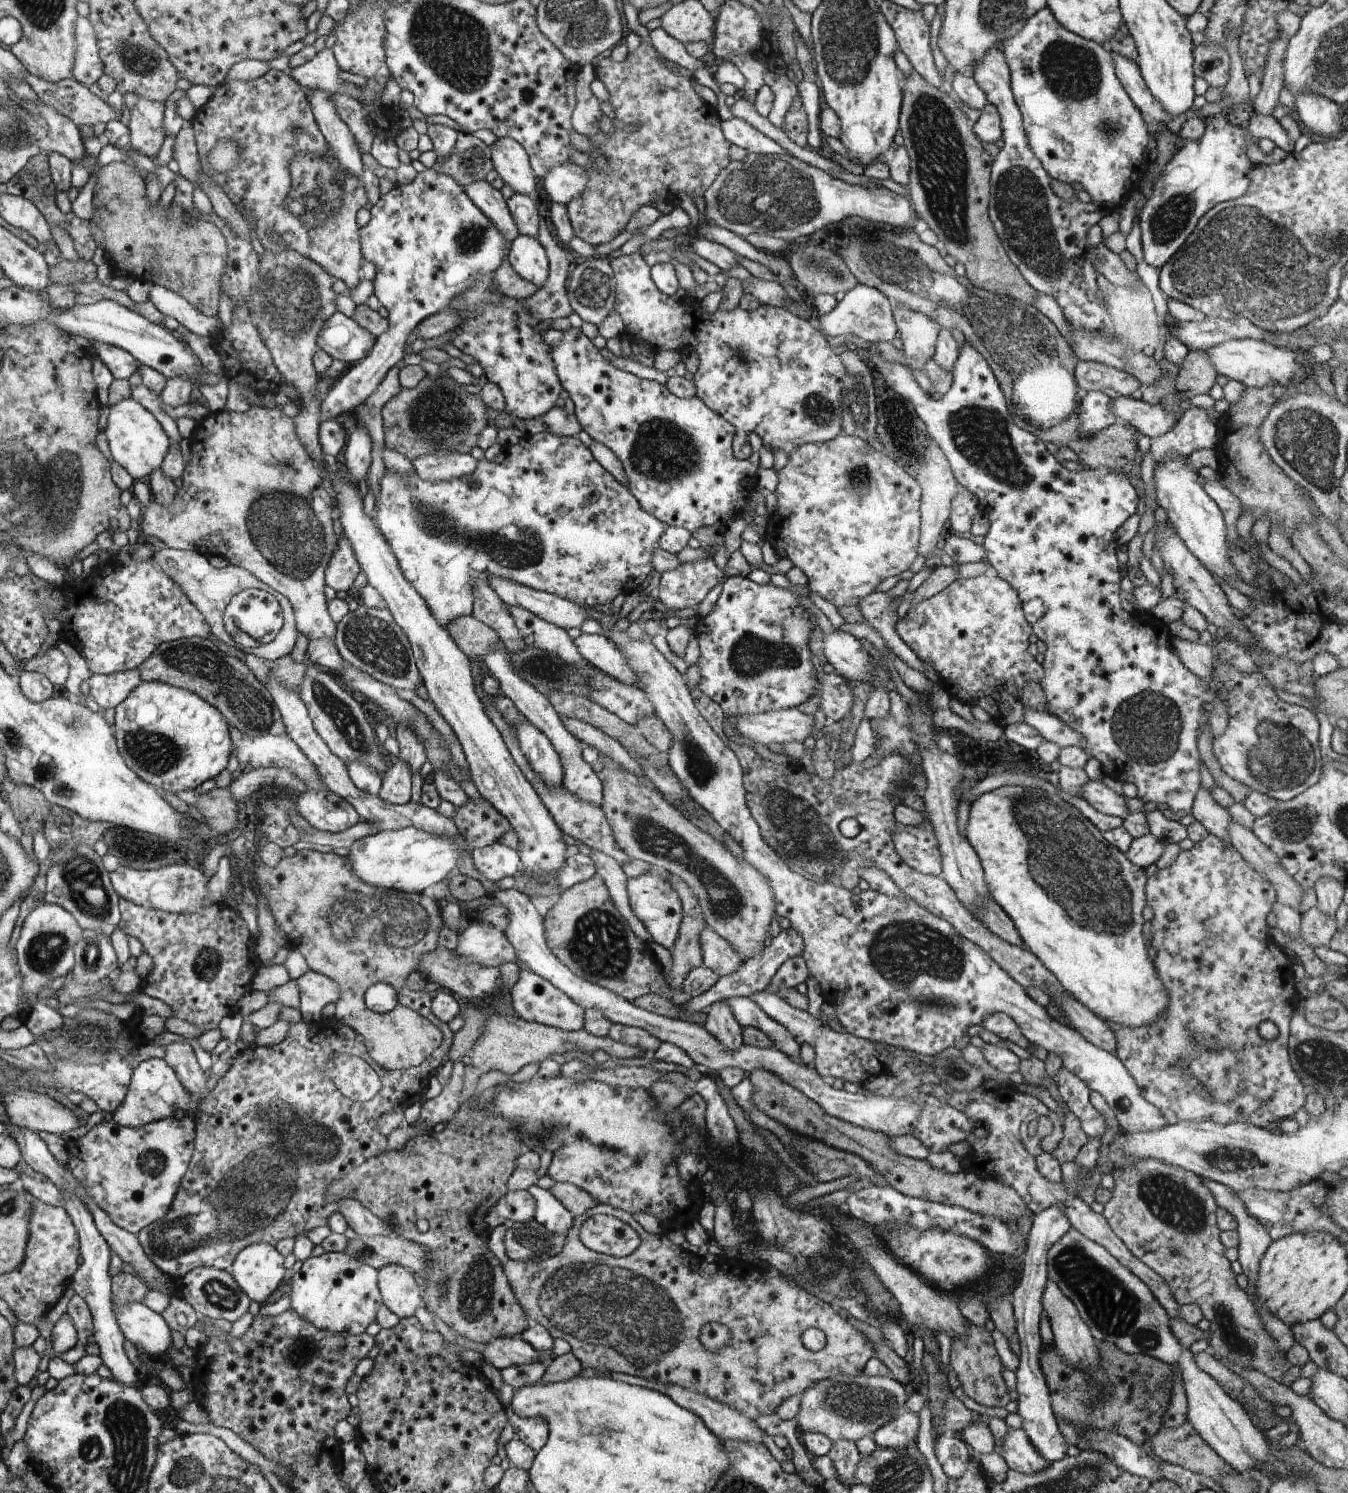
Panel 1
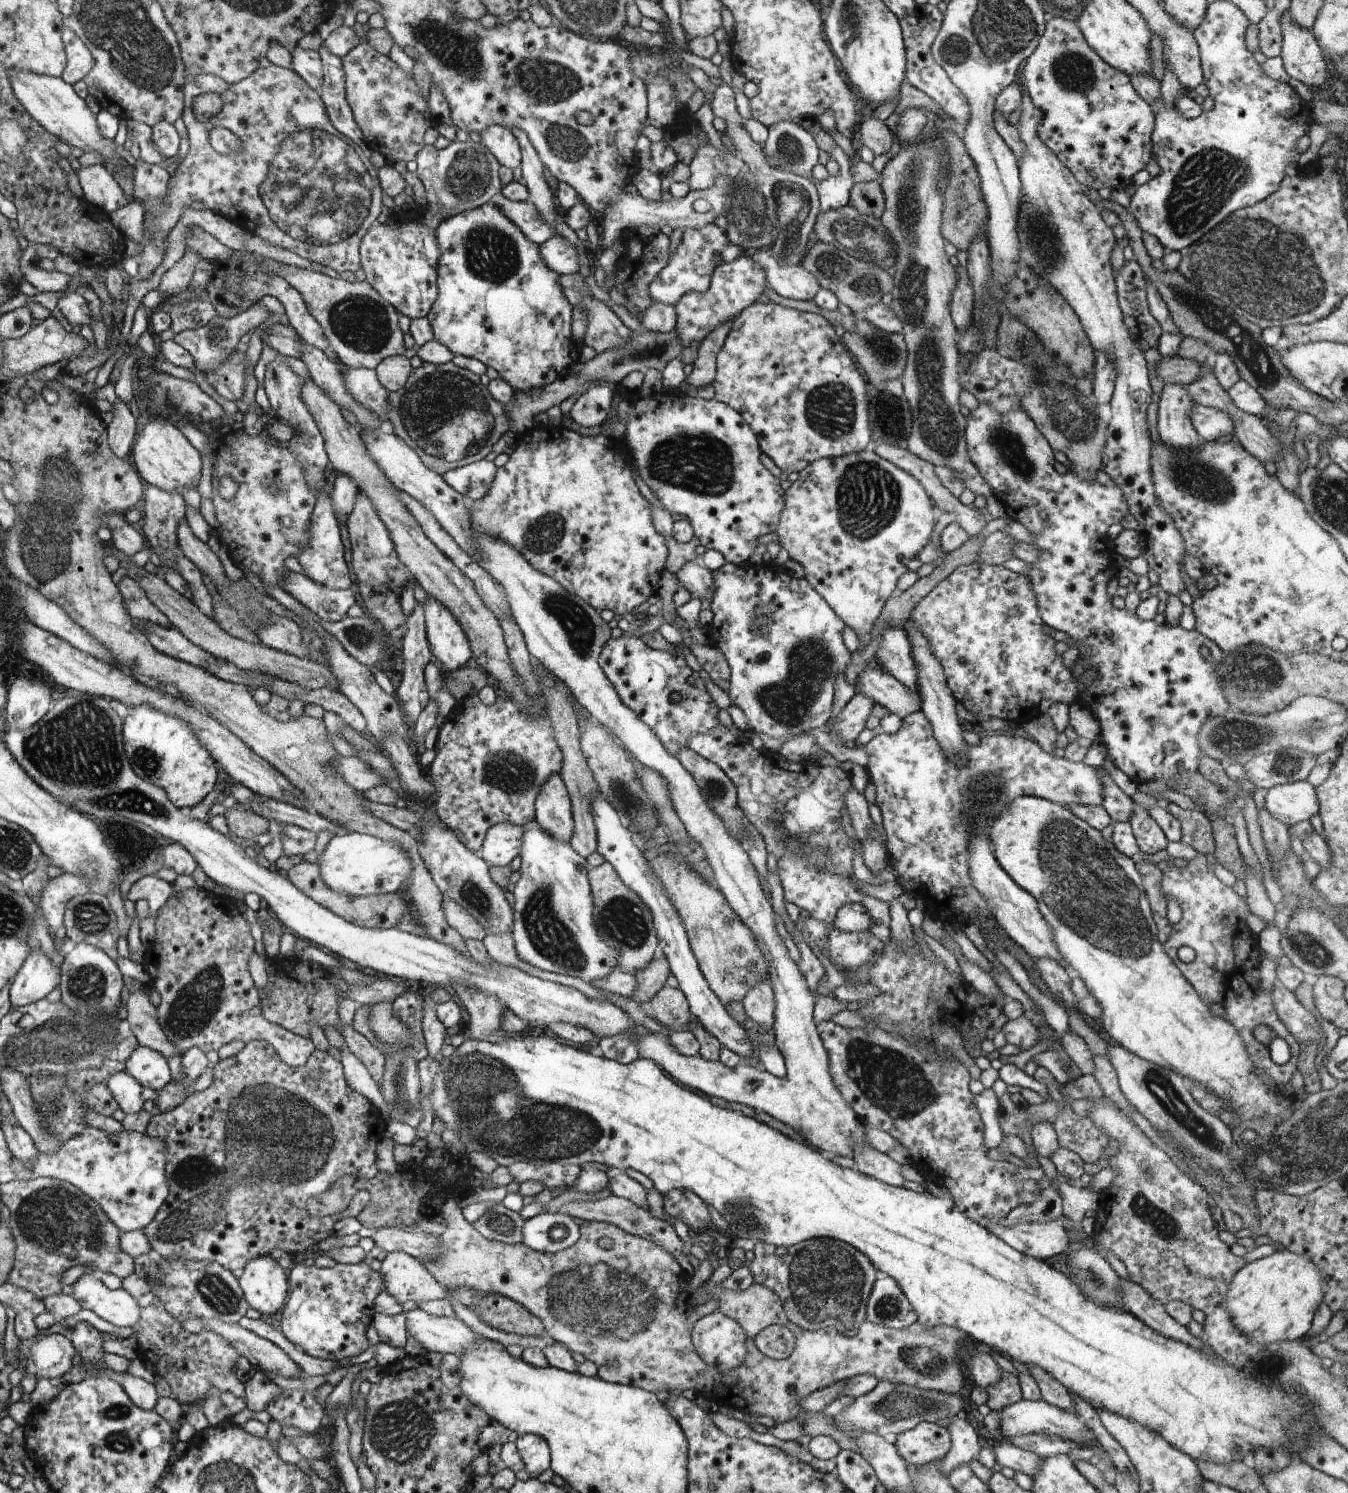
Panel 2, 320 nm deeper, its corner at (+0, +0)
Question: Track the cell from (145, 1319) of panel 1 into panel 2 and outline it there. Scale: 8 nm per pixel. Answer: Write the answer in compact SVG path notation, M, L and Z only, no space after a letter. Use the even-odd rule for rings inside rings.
M84 1274L72 1284L72 1297L81 1309L89 1309L116 1327L134 1327L140 1320L137 1299L124 1288L111 1289L95 1277Z

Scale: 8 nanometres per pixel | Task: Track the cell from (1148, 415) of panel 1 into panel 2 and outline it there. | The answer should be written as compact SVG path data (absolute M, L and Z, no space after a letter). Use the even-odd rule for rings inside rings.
M1195 404L1191 409L1194 429L1204 441L1219 441L1233 437L1235 430L1232 418L1215 407Z

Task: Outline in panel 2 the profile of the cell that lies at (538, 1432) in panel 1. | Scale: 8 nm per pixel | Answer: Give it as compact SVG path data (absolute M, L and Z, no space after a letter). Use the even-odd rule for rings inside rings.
M531 1433L522 1434L515 1444L530 1476L538 1477L551 1468L551 1450L544 1438Z

